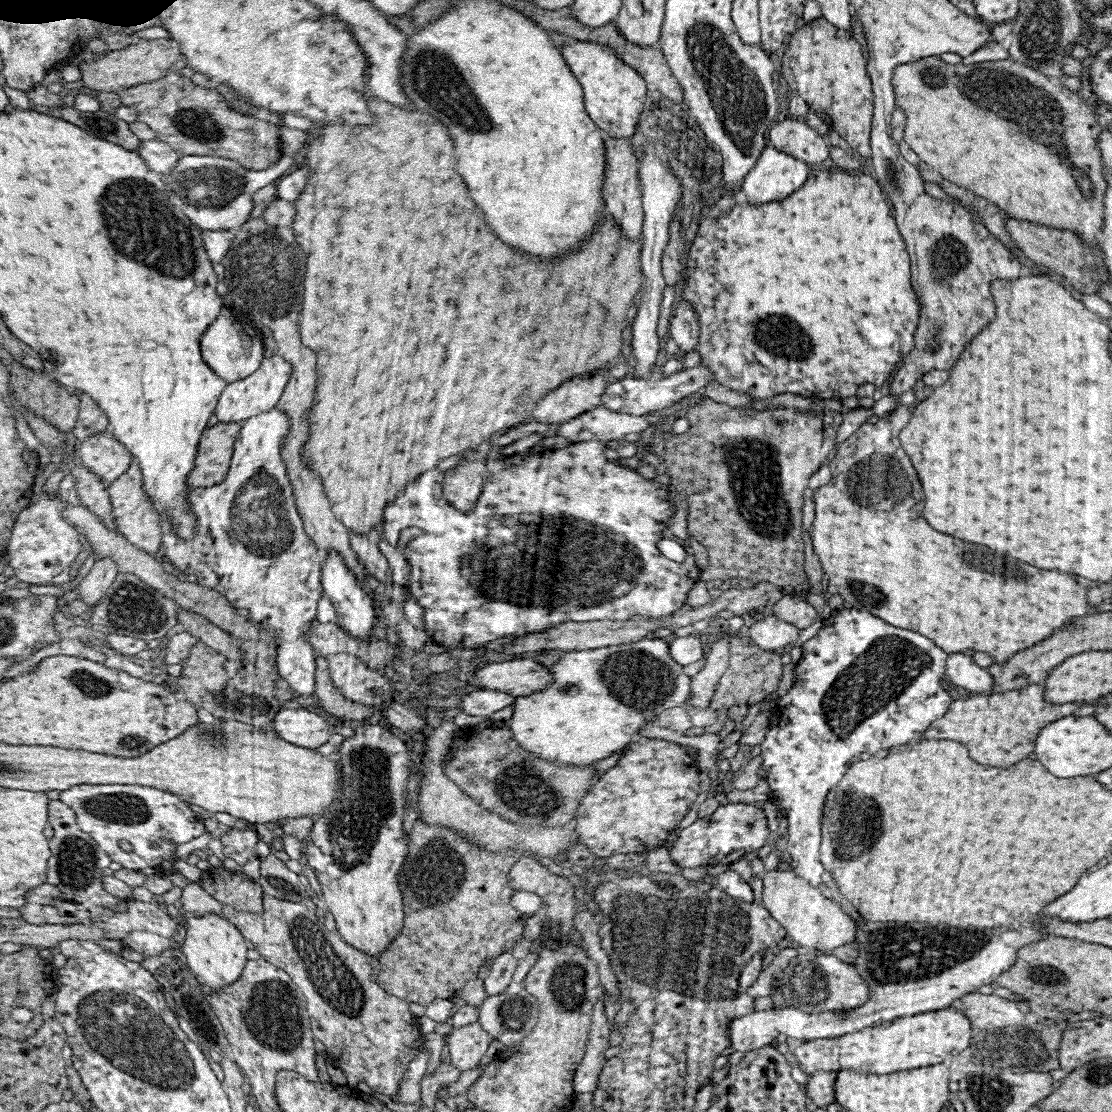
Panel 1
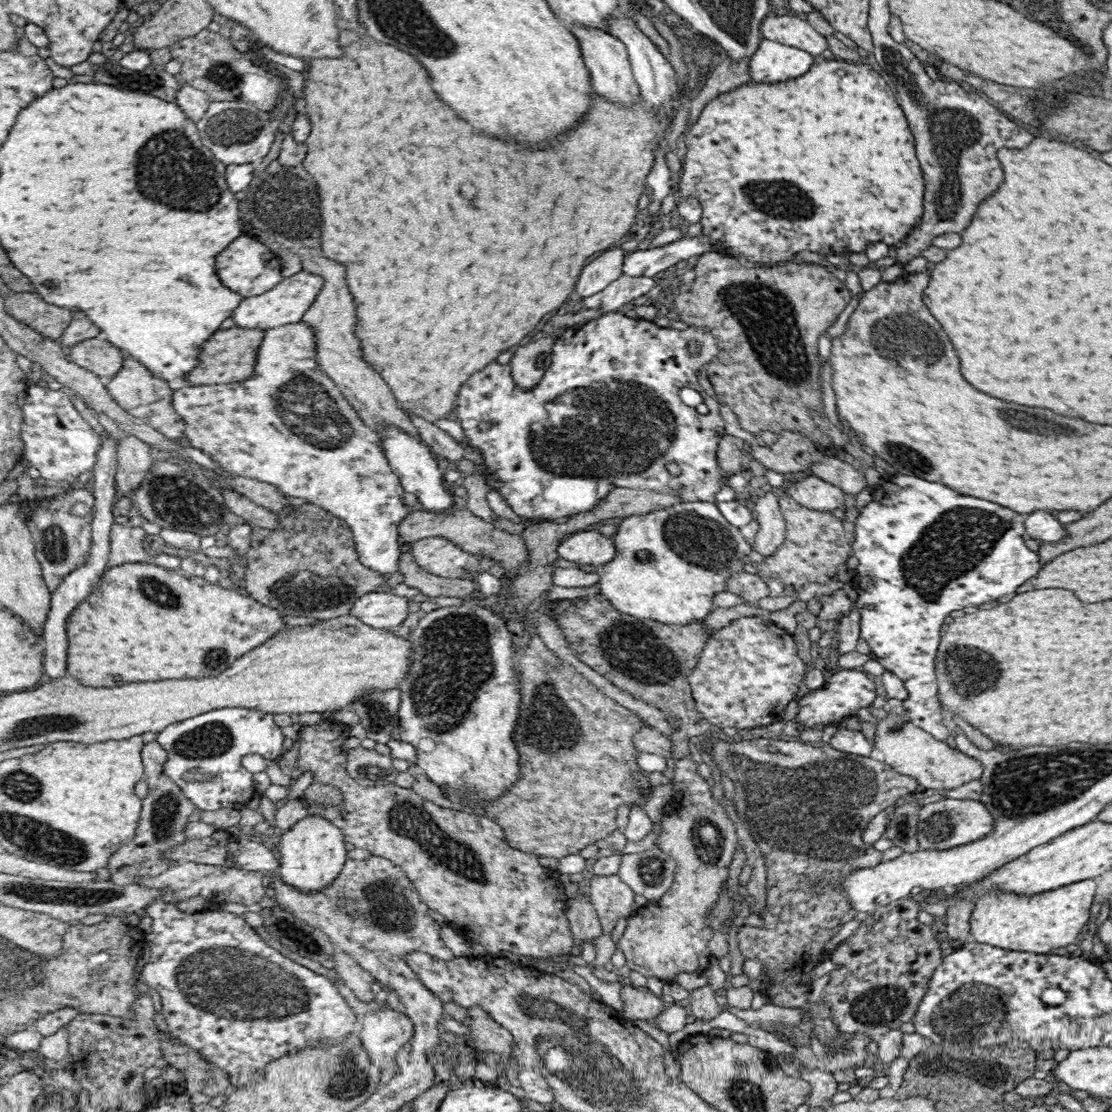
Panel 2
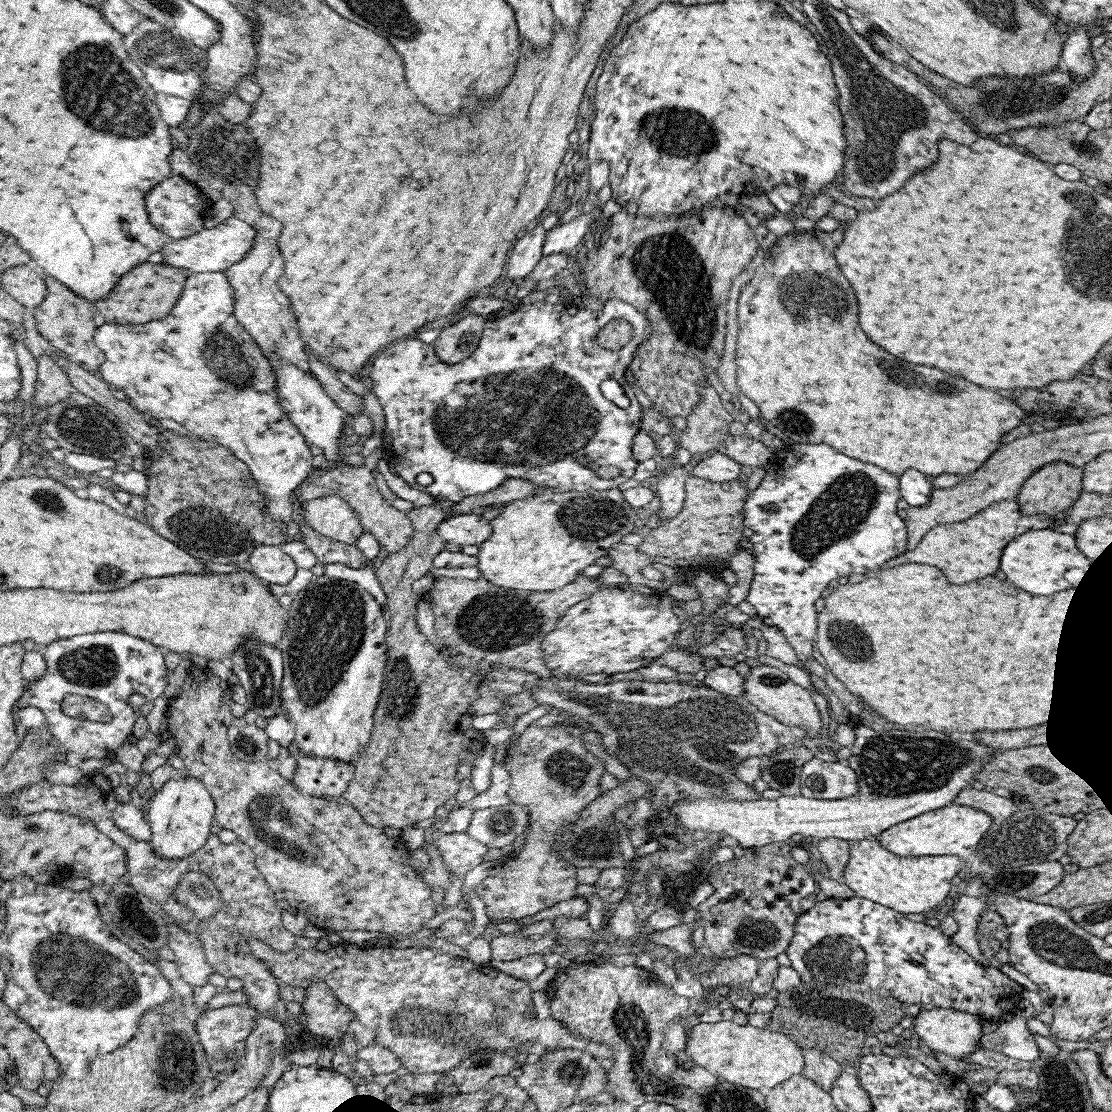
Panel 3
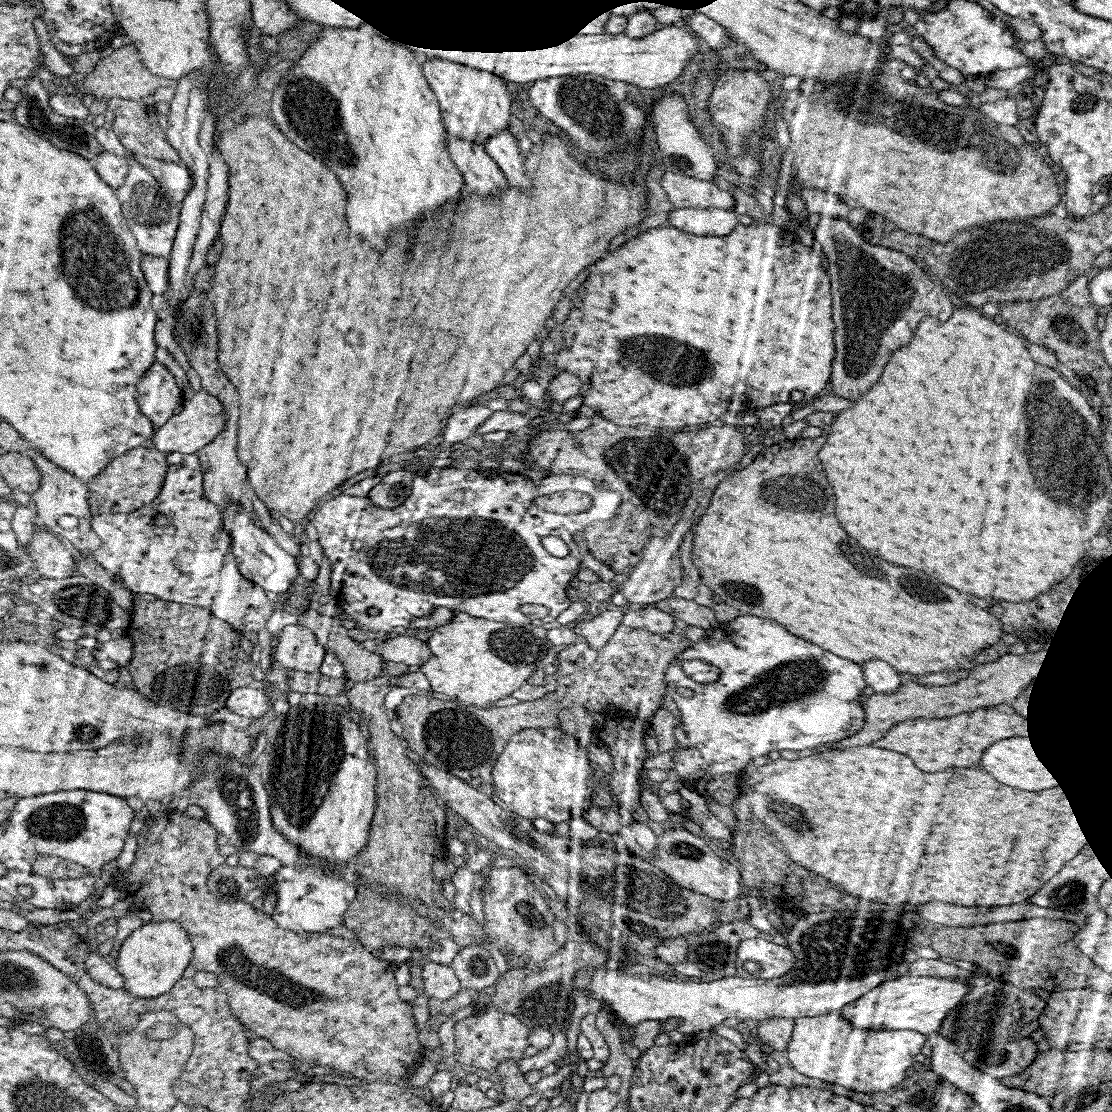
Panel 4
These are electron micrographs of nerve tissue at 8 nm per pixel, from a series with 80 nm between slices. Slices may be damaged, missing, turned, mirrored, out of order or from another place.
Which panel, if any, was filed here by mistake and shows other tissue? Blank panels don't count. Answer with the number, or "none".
none

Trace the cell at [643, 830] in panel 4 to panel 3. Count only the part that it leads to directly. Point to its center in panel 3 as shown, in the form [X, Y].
[723, 679]

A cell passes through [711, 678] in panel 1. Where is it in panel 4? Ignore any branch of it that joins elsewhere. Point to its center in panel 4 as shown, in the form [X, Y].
[597, 630]

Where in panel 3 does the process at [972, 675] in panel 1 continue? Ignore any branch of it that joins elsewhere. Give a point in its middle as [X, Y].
[913, 487]

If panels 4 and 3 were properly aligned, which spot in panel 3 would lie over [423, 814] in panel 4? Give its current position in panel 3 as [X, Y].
[440, 697]

